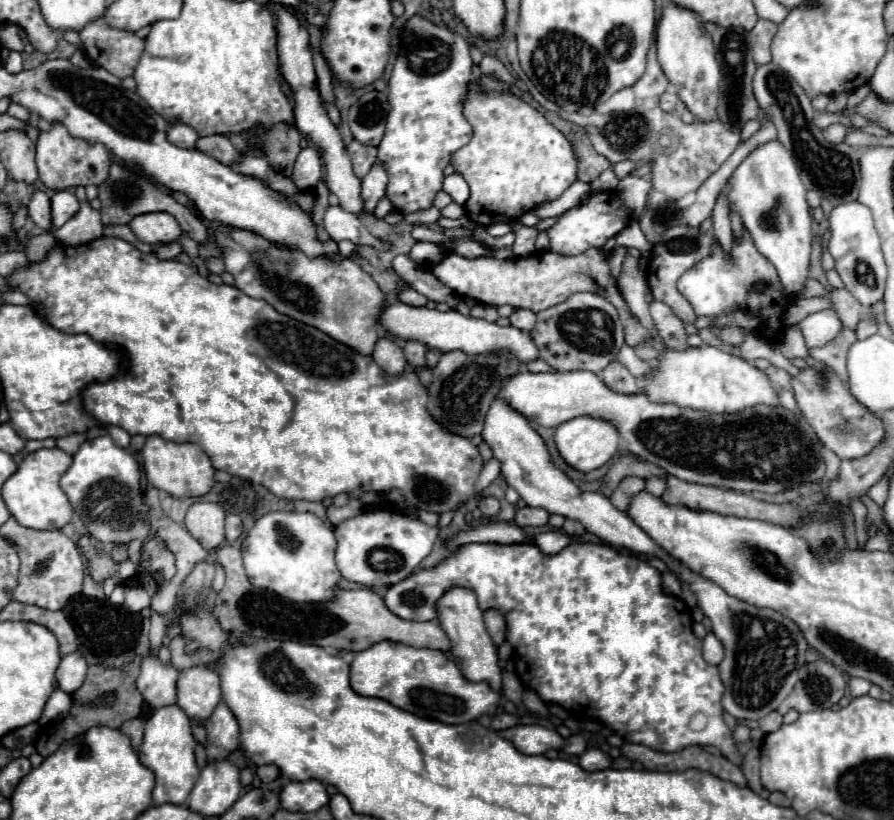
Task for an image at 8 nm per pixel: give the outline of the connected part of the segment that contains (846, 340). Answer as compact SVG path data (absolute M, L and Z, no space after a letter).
M844 328L842 334L826 344L824 348L814 348L810 350L810 356L814 360L820 360L822 364L826 364L830 370L834 370L838 374L838 378L848 386L848 372L846 372L846 356L850 346L856 342L856 334L850 328Z

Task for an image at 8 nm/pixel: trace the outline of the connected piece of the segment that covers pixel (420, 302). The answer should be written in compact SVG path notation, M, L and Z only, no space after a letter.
M407 287L404 291L398 294L398 298L401 302L405 304L410 304L412 306L425 306L428 303L428 299L422 294L418 293L411 287Z

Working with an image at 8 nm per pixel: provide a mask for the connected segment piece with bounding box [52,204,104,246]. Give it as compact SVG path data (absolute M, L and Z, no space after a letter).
M80 204L80 212L74 218L70 218L70 222L66 222L62 228L56 228L52 234L62 244L78 246L100 238L102 228L104 226L100 222L100 212L92 210L88 204Z

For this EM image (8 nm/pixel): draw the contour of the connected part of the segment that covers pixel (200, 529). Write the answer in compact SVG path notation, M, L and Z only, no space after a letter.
M194 502L186 512L186 528L206 550L214 550L224 542L224 518L220 504Z

